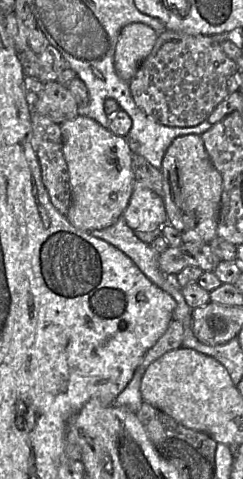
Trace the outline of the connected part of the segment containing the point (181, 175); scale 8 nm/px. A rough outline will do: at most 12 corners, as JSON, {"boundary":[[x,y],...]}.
{"boundary":[[201,135],[176,137],[160,171],[183,244],[217,237],[222,178]]}

